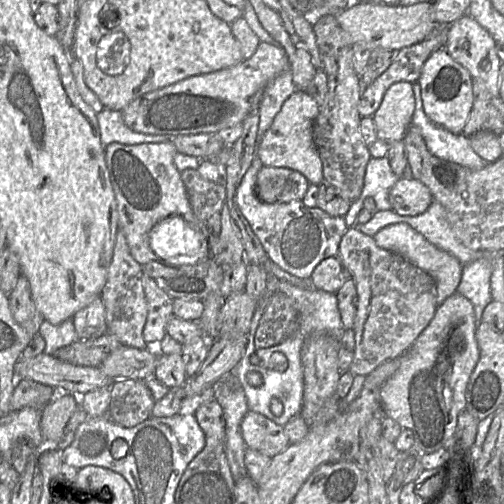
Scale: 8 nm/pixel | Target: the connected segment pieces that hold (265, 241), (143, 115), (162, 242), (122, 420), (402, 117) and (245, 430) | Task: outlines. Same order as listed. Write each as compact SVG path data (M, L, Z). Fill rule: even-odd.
M255 155L237 190L237 203L268 258L278 267L304 281L310 281L316 267L329 257L337 257L348 226L344 217L332 217L320 208L307 208L301 200L266 203L256 193L257 176L263 167Z
M260 41L250 58L234 66L194 75L137 97L122 109L123 120L131 130L149 135L178 136L218 133L242 124L253 110L259 108L267 87L278 75L288 69L290 69L290 63L286 51L280 45Z
M172 216L152 228L148 243L168 266L193 265L208 257L208 242L203 241L201 230L193 228L181 217Z
M113 381L110 392L111 403L107 416L116 424L133 428L152 417L156 401L146 381Z
M400 81L392 84L372 116L377 139L389 145L403 140L411 125L414 109L415 98L412 83Z
M250 410L241 422L241 434L246 449L258 451L271 459L290 445L284 427Z

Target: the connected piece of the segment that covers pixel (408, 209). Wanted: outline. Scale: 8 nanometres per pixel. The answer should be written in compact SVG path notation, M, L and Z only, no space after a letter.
M401 177L389 192L391 210L399 216L417 216L424 213L434 201L430 190L416 179Z

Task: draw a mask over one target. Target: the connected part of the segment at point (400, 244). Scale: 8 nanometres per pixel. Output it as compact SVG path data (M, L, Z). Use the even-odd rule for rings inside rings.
M397 223L388 225L381 229L373 239L379 248L400 255L433 278L437 290L437 307L451 295L457 293L462 277L463 265L450 253L431 244L423 235L408 224Z

